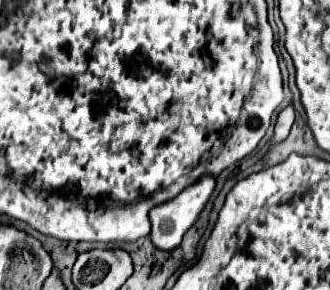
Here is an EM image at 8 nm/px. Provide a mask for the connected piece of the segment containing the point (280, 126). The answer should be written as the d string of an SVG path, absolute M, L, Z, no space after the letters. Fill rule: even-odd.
M288 105L286 109L280 111L278 119L276 119L276 125L274 125L274 141L282 141L288 137L290 133L290 127L294 123L294 107Z

